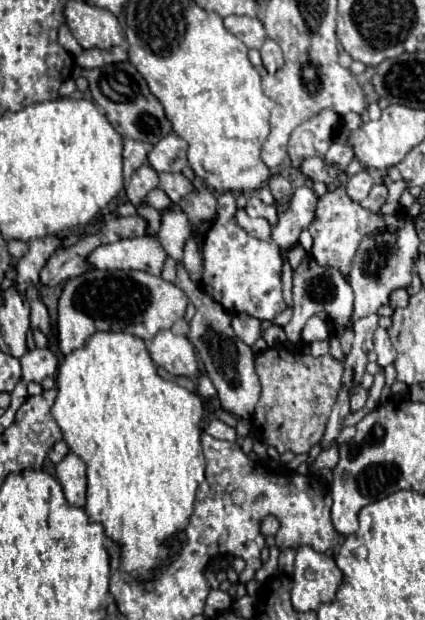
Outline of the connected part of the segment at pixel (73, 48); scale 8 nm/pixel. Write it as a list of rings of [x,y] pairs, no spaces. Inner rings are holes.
[[[66,24],[58,30],[58,42],[60,42],[70,54],[74,54],[74,56],[80,56],[80,54],[82,54],[82,46],[76,42],[76,38],[72,36],[72,32],[70,32],[70,28],[68,28]]]

